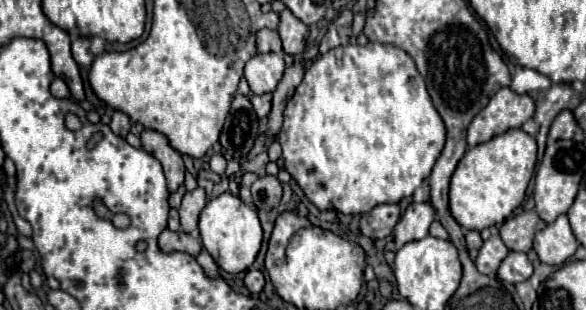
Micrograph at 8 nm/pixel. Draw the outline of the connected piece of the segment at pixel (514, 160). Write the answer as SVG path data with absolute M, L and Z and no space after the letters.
M510 129L502 135L492 137L486 143L480 143L466 151L466 155L460 159L452 179L450 179L450 213L452 217L466 229L482 231L490 225L502 225L506 217L514 213L514 209L524 201L526 187L534 175L536 167L536 139L522 129Z

